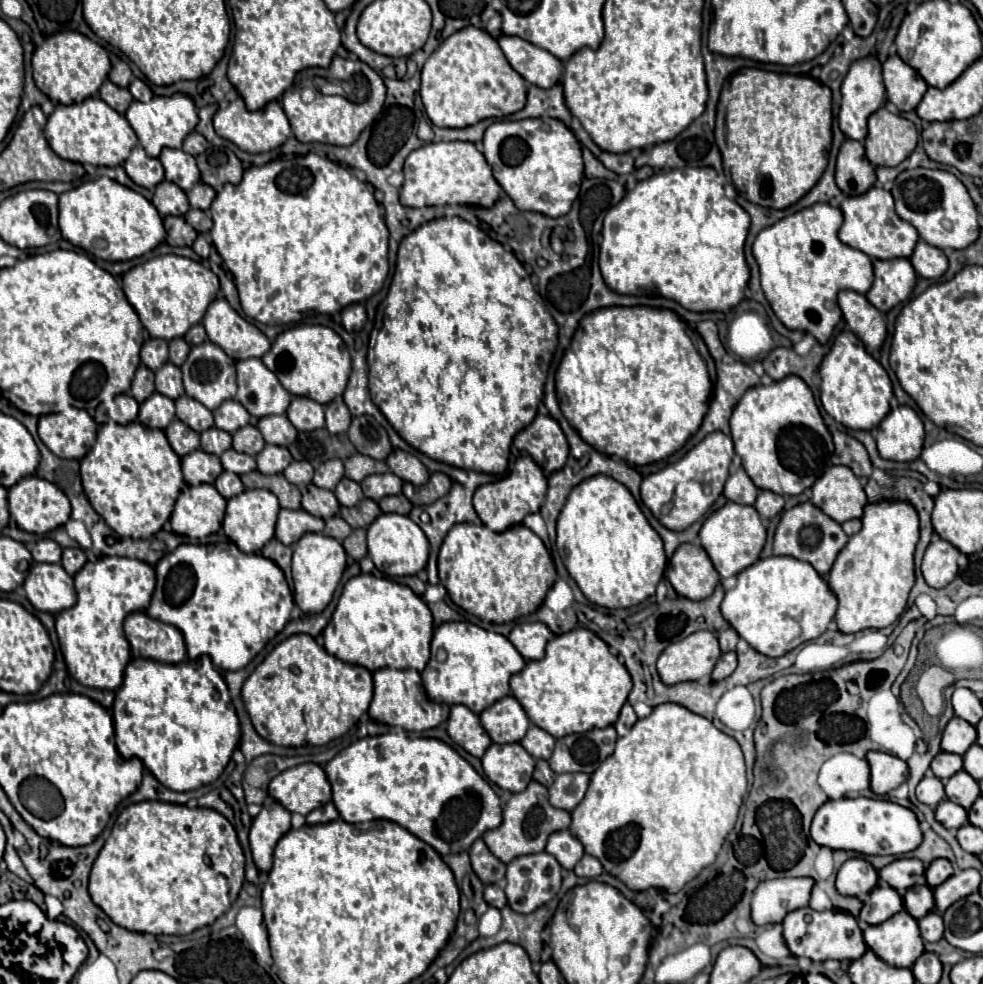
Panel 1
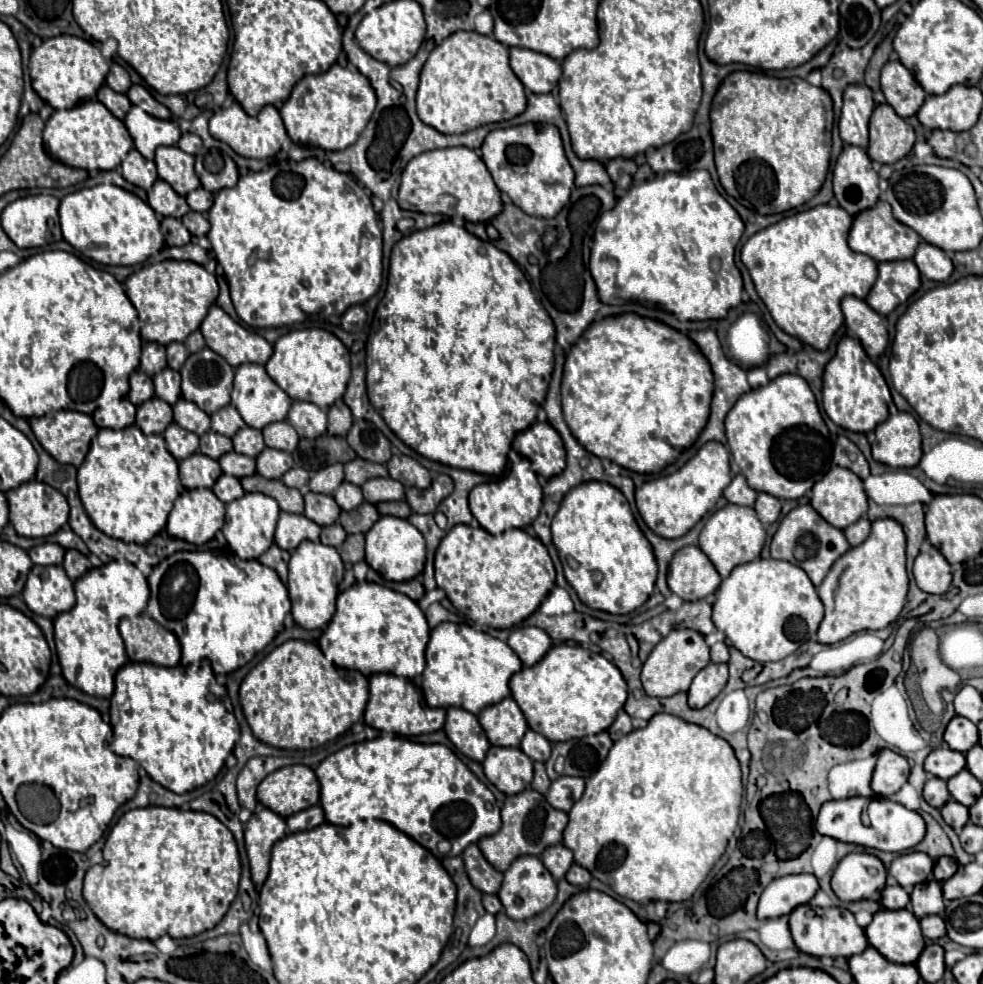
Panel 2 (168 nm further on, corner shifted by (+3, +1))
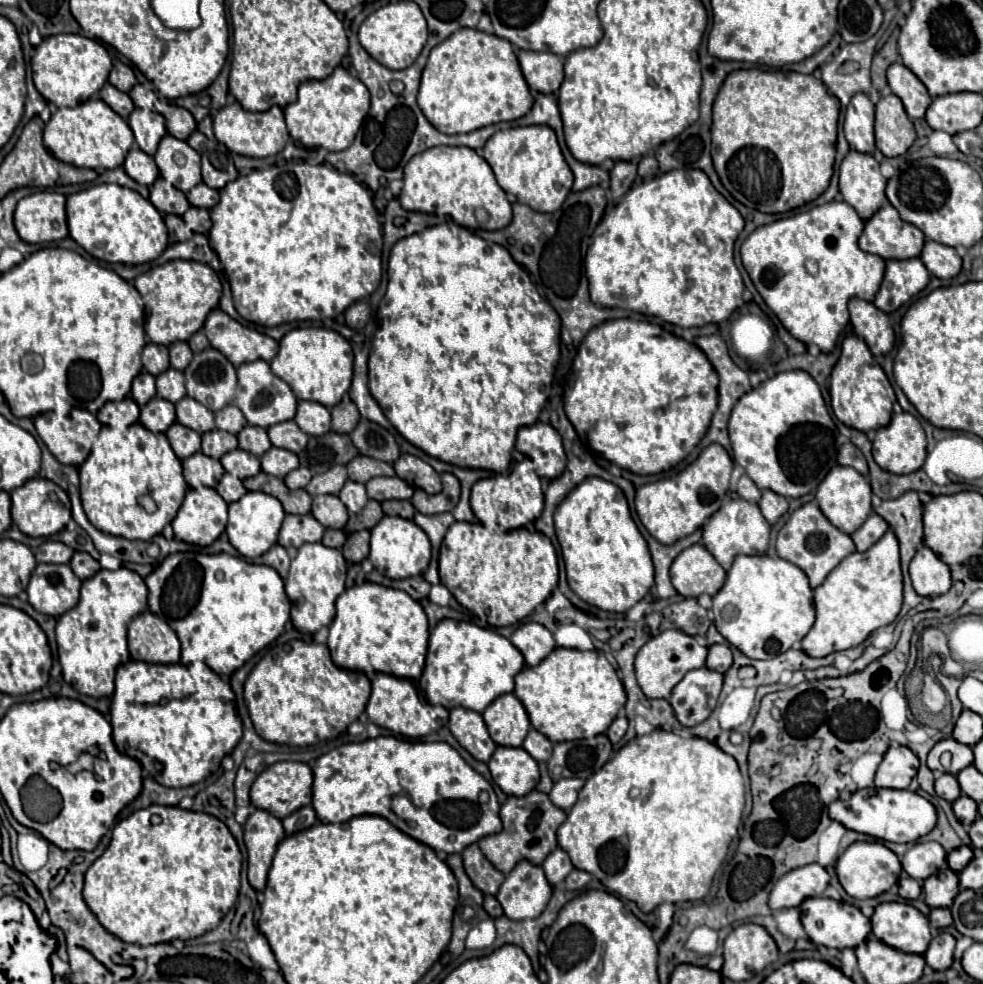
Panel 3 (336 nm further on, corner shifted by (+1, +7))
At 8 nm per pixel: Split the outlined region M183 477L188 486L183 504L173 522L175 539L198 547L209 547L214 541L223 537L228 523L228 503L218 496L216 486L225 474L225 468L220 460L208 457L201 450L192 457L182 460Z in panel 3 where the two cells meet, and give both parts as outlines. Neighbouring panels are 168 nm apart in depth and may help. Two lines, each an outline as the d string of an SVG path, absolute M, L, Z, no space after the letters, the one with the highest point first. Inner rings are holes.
M201 450L182 460L183 477L190 489L216 488L225 474L220 460L208 457Z
M216 488L190 489L173 522L175 539L198 547L209 547L214 541L223 537L228 523L228 503L218 496Z

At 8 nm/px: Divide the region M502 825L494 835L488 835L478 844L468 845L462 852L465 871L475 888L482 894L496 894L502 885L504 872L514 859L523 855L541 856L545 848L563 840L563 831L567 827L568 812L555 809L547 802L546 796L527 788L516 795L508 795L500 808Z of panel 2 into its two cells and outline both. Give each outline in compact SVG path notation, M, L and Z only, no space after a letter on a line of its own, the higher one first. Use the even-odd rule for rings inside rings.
M527 788L516 795L508 795L500 808L502 825L494 835L488 835L478 841L478 846L485 859L497 869L505 872L523 855L541 856L545 848L563 840L563 831L567 827L568 812L555 809L547 802L546 796Z
M478 844L468 845L462 852L465 871L475 888L482 894L496 894L502 885L504 872L497 871L480 851Z

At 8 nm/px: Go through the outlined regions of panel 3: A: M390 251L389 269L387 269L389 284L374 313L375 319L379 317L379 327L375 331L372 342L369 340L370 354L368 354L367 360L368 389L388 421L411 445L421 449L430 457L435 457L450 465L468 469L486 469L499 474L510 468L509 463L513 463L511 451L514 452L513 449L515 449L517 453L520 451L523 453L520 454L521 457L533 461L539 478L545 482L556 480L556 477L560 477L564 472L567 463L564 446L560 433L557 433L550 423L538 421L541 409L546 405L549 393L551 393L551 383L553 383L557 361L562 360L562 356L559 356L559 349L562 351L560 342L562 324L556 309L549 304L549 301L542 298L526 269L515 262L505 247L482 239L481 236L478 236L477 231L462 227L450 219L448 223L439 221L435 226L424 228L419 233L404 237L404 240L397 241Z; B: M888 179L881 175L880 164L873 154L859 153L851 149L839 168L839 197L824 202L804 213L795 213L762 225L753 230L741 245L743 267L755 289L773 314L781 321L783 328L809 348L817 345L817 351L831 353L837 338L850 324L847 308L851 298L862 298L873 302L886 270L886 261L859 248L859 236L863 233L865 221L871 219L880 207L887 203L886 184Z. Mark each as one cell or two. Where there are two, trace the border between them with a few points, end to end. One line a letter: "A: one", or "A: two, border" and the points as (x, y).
A: two, border (538, 422), (521, 427), (517, 431), (515, 435), (516, 449)
B: two, border (840, 198), (853, 209), (864, 221)

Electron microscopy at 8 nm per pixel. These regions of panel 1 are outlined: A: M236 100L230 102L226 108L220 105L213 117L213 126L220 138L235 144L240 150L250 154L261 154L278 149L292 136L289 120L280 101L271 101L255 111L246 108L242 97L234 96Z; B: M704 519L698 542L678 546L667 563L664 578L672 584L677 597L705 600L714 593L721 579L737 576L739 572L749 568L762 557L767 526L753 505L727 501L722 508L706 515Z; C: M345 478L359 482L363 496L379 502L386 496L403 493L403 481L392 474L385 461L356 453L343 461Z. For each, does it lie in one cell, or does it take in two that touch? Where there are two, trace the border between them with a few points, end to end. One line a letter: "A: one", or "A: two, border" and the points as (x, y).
A: one
B: two, border (698, 541), (711, 561), (713, 568), (721, 578)
C: two, border (388, 471), (373, 473), (359, 482)

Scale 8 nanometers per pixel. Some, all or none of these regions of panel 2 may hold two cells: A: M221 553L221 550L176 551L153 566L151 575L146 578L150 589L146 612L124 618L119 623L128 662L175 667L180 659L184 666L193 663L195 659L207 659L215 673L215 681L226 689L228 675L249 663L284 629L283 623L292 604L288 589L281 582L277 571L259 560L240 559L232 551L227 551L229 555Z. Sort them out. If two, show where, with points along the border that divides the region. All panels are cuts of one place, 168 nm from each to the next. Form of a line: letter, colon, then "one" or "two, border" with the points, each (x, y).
A: two, border (146, 611), (176, 637), (180, 646), (181, 658)

